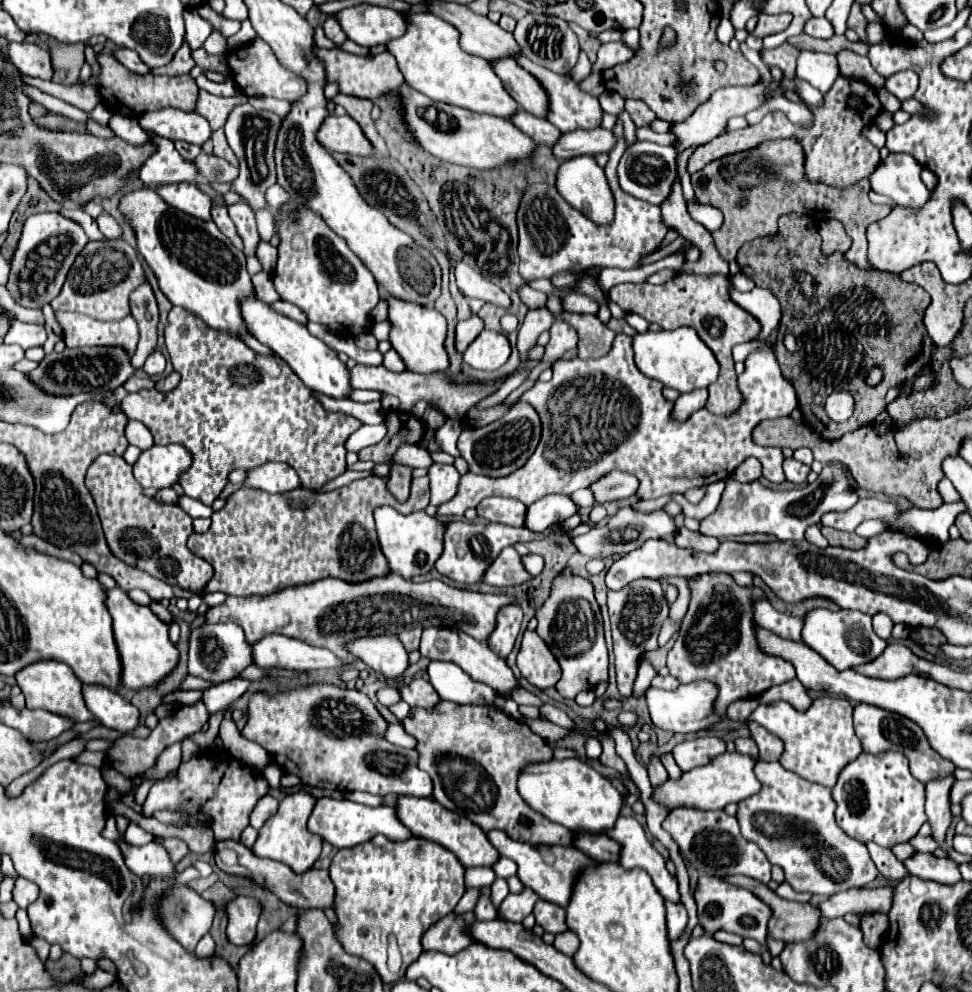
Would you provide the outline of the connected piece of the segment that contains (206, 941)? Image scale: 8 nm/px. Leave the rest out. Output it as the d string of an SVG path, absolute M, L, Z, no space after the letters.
M206 934L202 939L200 939L200 943L196 945L196 951L194 951L194 955L196 955L198 959L210 958L210 948L213 944L214 943L211 939L211 936L209 934Z

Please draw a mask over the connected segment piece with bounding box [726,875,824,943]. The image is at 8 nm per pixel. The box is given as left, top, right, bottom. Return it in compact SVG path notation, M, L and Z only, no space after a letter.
M734 875L734 877L726 877L726 879L730 883L746 887L748 891L752 891L756 897L760 897L764 903L768 903L772 907L774 915L768 923L768 931L770 931L770 937L774 937L774 939L780 939L784 943L806 941L824 923L820 909L812 903L796 903L796 901L782 899L768 885L752 879L752 877Z

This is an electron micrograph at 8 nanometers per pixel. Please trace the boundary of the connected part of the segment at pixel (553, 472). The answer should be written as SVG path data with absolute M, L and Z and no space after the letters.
M618 333L614 337L614 343L608 355L600 359L580 359L580 357L560 359L552 363L552 371L554 375L548 383L540 383L540 381L534 383L534 387L530 387L518 399L532 405L542 421L542 437L528 463L518 471L510 473L508 477L498 477L498 479L472 475L468 471L466 475L460 477L456 495L450 501L438 505L436 517L454 517L454 515L462 517L468 507L476 507L482 499L492 495L512 497L512 499L520 499L526 505L532 505L534 501L550 493L574 493L580 487L588 487L614 469L636 475L640 481L640 497L644 499L656 499L670 493L686 493L686 489L720 481L728 477L728 473L732 473L750 455L754 455L762 463L764 477L768 481L772 483L784 481L782 451L776 447L754 445L750 435L754 425L760 423L762 419L778 419L778 417L790 415L798 405L792 383L784 379L776 357L768 349L752 353L746 359L746 371L738 377L738 387L744 395L744 405L740 407L738 413L730 417L718 417L718 415L712 415L708 409L700 409L692 413L690 419L684 423L670 419L672 403L664 399L662 383L656 383L654 379L648 379L638 371L632 357L632 337L624 333Z

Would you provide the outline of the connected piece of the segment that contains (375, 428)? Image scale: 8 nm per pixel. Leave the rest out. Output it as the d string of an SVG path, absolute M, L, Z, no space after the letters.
M380 423L380 425L362 425L358 431L354 431L348 441L346 441L346 449L348 451L360 451L368 445L374 445L374 443L380 443L382 439L386 437L386 425Z

